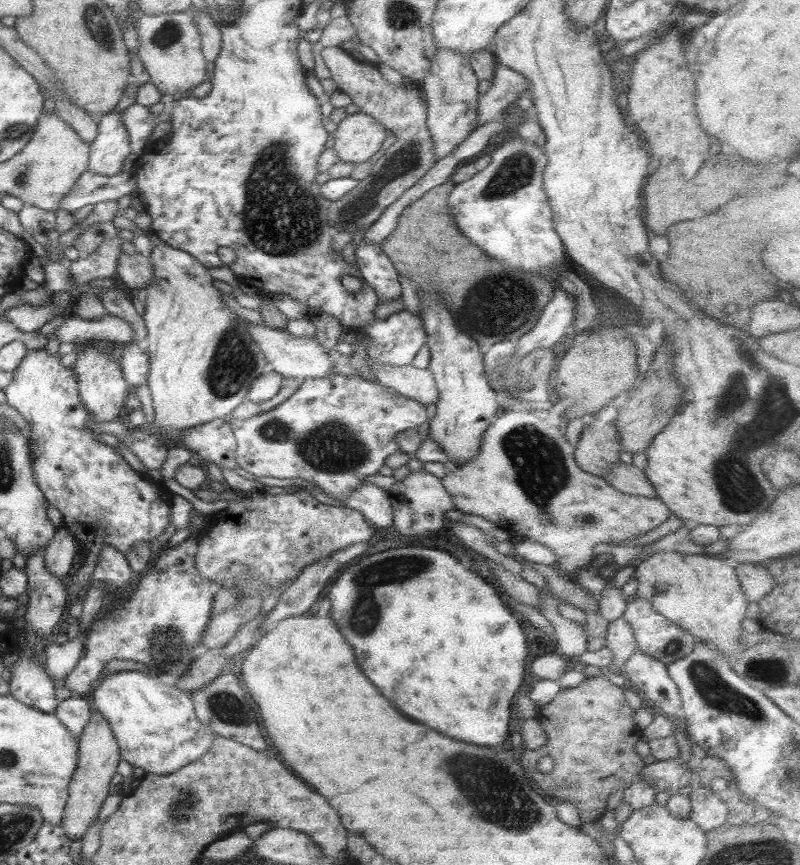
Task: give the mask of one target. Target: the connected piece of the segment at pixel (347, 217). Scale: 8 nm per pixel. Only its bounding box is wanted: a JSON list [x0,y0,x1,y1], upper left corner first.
[320,47,438,235]

